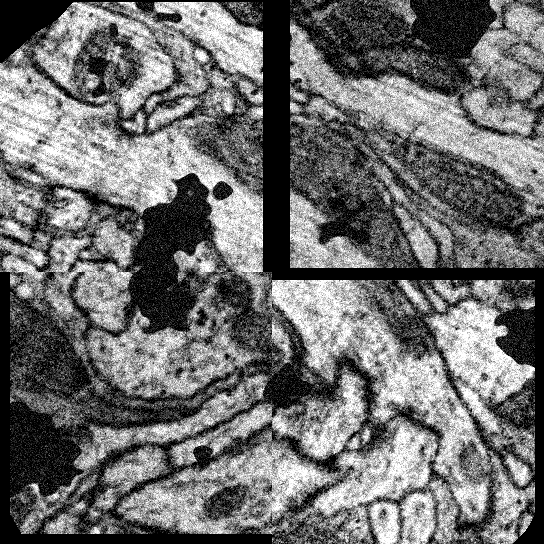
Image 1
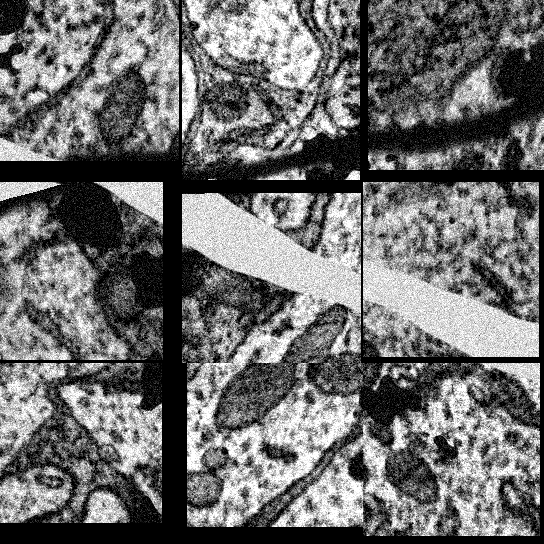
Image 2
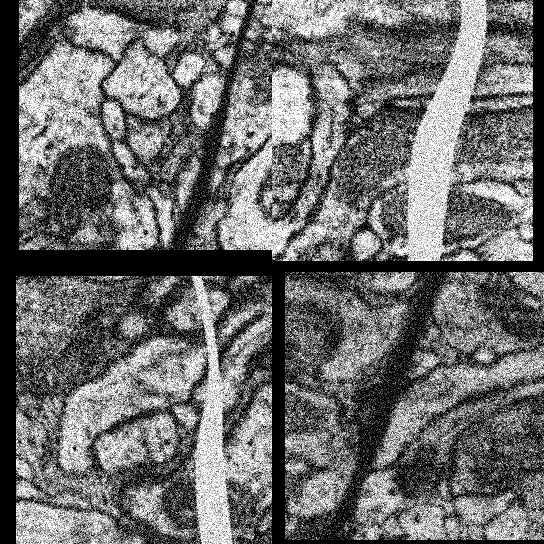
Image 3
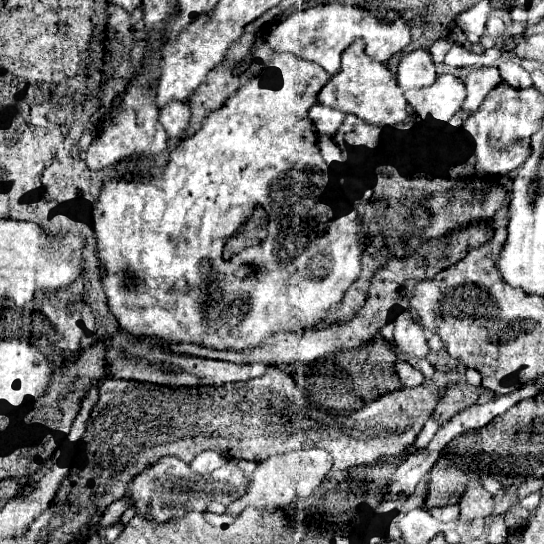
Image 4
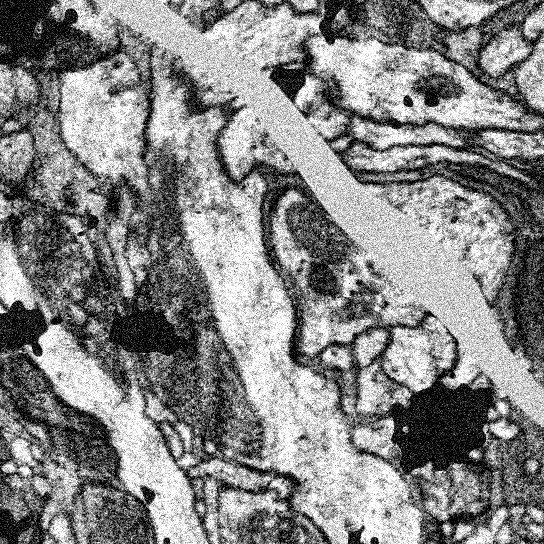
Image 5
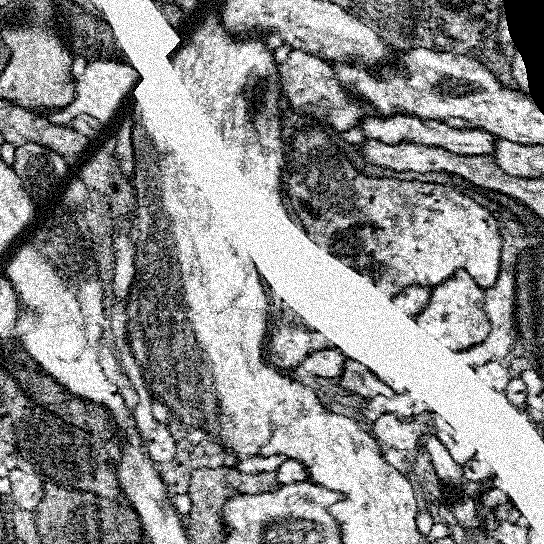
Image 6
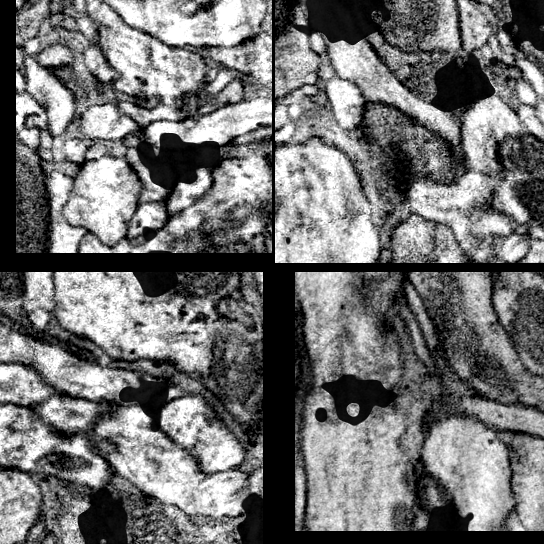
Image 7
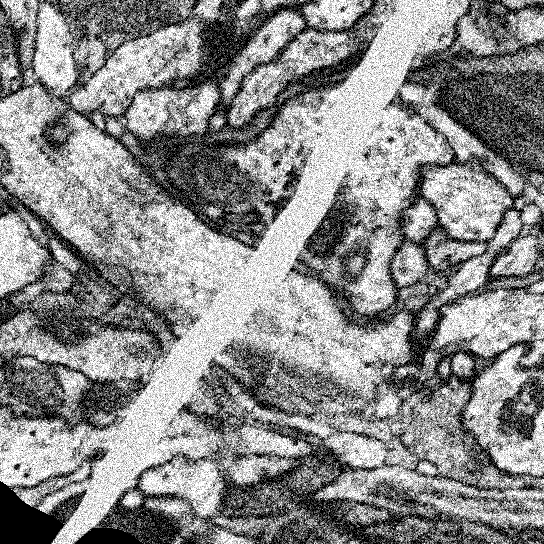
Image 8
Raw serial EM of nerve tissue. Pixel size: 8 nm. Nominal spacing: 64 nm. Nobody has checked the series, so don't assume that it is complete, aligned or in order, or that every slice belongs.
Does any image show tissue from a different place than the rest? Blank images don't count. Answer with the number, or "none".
2

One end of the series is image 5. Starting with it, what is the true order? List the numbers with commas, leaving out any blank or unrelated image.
5, 1, 6, 8, 7, 3, 4

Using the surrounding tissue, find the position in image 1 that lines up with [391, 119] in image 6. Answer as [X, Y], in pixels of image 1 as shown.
[253, 436]

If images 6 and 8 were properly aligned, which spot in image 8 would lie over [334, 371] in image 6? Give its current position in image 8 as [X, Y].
[419, 269]

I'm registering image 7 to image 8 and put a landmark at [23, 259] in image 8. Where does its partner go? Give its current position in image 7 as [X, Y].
[453, 427]

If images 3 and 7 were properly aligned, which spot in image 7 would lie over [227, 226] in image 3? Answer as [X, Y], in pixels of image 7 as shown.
[221, 34]

